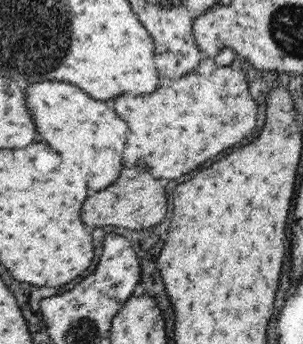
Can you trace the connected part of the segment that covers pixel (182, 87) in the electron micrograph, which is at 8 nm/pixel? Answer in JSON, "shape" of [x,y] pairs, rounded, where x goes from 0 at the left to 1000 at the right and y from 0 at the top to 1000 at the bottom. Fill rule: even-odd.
{"shape":[[[716,192],[710,218],[690,218],[690,224],[670,224],[650,212],[617,212],[597,230],[531,224],[531,253],[505,265],[505,276],[472,276],[472,282],[399,276],[373,288],[373,299],[380,299],[386,334],[426,363],[426,404],[419,404],[406,474],[419,485],[446,485],[459,468],[472,468],[492,485],[498,509],[518,520],[531,515],[584,520],[597,509],[630,503],[683,462],[802,410],[815,392],[842,381],[842,363],[848,363],[848,305],[822,270],[815,235],[795,203],[766,201],[762,192]]]}

